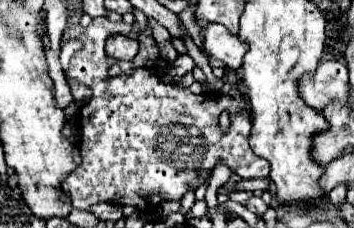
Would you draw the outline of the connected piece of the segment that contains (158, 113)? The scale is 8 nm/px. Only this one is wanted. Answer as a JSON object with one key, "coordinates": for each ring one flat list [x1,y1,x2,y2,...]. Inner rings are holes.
{"coordinates":[[94,17,90,25,82,27,72,25,64,31,62,43,72,39,82,41,82,49,76,51,70,59,70,67,66,71,68,81,78,81,80,85,92,87,90,101,80,109,80,157,82,163,64,179,60,185,62,191,70,197,72,207,88,211,90,205,108,201,118,205,136,205,140,211,156,207,168,199,180,199,190,187,198,187,202,179,214,169,214,165,222,159,236,175,264,179,270,173,270,165,258,157,250,145,250,113,246,113,244,99,228,99,220,93,206,93,206,97,194,95,190,89,184,89,176,83,162,81,154,69,138,67,130,75,120,73,118,77,108,77,108,55,106,55,106,41,112,35,128,37,132,33,132,25,124,21,108,21,106,17],[222,111,230,111,230,131,222,133,218,129,218,117]]}

